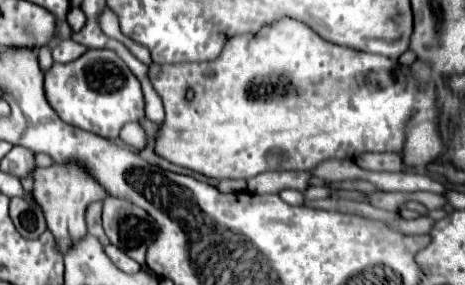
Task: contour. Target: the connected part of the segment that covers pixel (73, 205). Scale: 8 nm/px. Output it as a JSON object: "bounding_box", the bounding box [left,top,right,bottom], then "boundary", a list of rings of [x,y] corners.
{"bounding_box":[33,164,107,256],"boundary":[[[51,164],[47,168],[35,168],[33,170],[35,180],[35,198],[43,206],[47,228],[55,236],[57,250],[65,256],[71,242],[81,242],[87,236],[87,224],[85,224],[85,212],[91,202],[103,200],[107,192],[77,164]]]}

